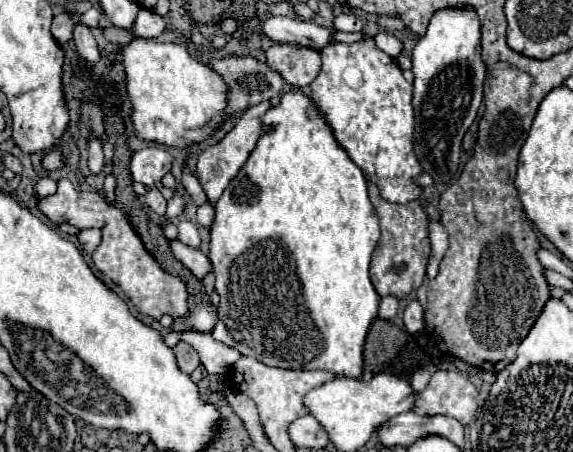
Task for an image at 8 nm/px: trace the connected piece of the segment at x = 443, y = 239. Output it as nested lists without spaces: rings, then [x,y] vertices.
[[[429,218],[427,222],[429,226],[429,240],[431,240],[431,256],[429,256],[429,266],[427,266],[427,276],[435,278],[435,274],[439,272],[439,262],[447,250],[447,230],[439,220]]]

